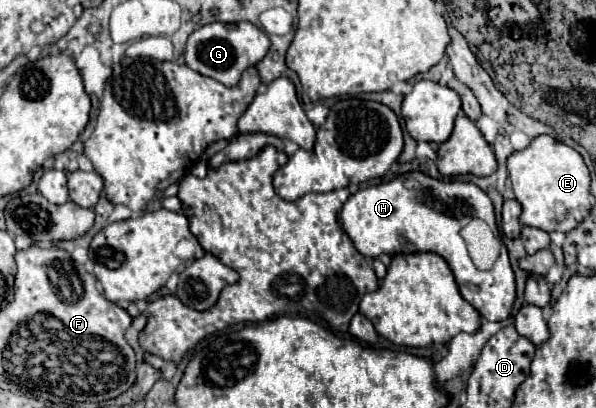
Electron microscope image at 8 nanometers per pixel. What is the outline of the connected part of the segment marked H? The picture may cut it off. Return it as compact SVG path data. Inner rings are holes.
M409 171L391 181L359 189L345 201L343 209L339 211L339 219L357 251L365 257L379 257L381 253L399 251L433 251L441 255L451 267L463 299L471 303L481 313L481 317L489 321L503 321L511 315L515 301L515 283L509 257L501 255L501 259L497 259L489 271L481 271L473 265L459 233L461 227L469 223L471 213L487 221L489 227L497 231L493 203L475 183L443 181L423 171Z

